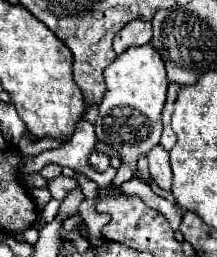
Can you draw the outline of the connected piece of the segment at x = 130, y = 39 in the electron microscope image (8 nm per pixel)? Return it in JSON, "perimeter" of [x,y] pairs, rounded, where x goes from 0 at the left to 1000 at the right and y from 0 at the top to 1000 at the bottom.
{"perimeter":[[[664,78],[590,86],[535,140],[525,140],[525,202],[562,210],[590,179],[654,179],[700,148],[700,93]]]}

